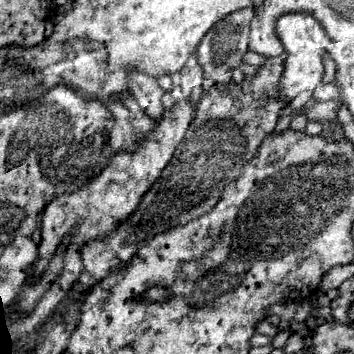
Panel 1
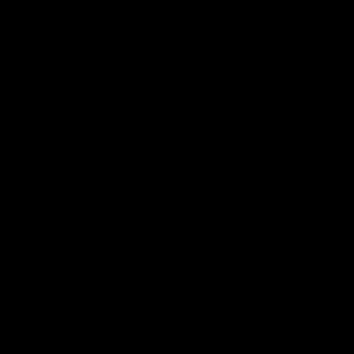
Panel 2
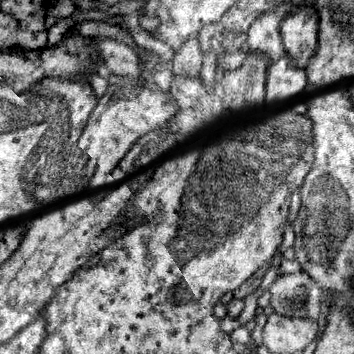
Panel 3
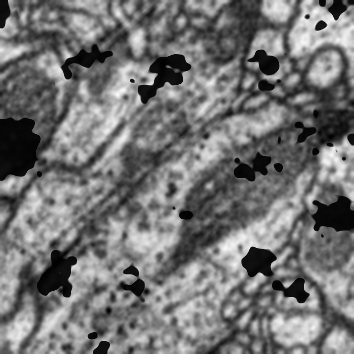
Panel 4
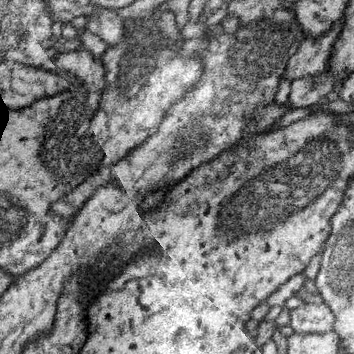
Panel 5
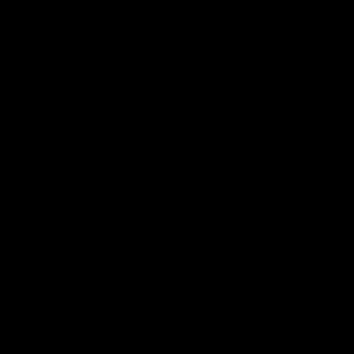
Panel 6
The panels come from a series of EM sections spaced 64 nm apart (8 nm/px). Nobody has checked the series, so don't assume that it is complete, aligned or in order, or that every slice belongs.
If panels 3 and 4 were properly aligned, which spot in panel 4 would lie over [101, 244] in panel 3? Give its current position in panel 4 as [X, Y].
[81, 230]

